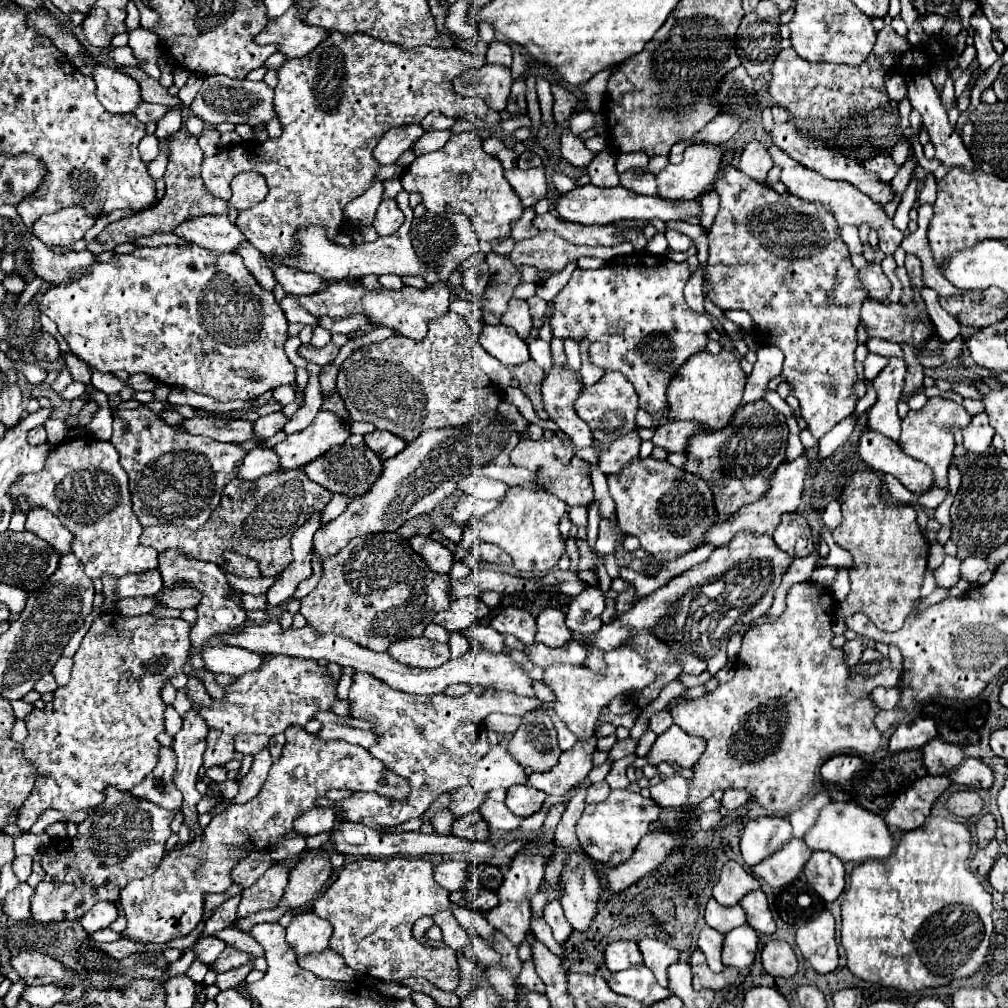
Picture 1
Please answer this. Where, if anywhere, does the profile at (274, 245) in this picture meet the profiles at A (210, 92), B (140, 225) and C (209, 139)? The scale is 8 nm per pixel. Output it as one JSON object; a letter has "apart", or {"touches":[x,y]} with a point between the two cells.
{"A":{"touches":[273,103]},"B":{"touches":[207,187]},"C":{"touches":[214,153]}}

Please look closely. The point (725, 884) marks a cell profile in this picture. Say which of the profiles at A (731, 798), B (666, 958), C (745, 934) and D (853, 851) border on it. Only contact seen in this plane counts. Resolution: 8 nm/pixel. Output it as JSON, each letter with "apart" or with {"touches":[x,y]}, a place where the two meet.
{"A":"apart","B":"apart","C":"apart","D":"apart"}

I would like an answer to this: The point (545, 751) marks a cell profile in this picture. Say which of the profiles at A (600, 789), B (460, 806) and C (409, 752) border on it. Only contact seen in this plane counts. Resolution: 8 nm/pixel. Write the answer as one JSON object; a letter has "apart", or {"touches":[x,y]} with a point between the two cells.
{"A":"apart","B":{"touches":[514,759]},"C":{"touches":[529,711]}}

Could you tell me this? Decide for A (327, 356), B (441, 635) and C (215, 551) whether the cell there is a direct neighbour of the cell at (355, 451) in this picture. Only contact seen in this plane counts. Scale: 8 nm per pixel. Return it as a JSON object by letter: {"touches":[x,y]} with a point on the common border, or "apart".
{"A":"apart","B":"apart","C":{"touches":[316,481]}}

